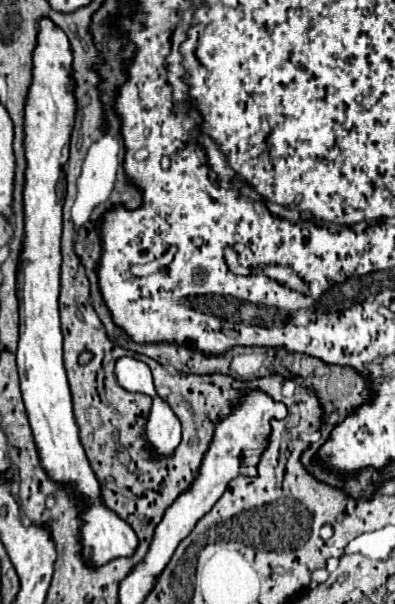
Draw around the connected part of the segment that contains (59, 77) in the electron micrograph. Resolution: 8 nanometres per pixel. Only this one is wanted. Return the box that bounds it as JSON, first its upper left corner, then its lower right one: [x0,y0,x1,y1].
[17,18,139,566]

